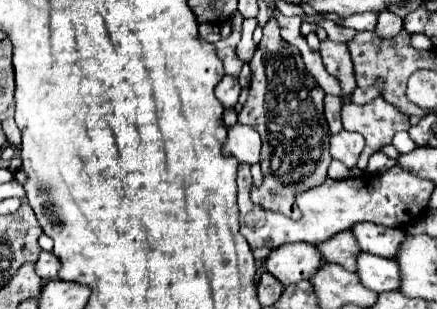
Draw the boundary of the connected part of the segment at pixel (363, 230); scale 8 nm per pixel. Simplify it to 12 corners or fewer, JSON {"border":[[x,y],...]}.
{"border":[[355,226],[363,252],[395,258],[407,238],[401,228]]}

